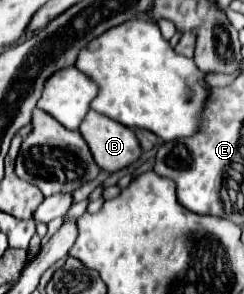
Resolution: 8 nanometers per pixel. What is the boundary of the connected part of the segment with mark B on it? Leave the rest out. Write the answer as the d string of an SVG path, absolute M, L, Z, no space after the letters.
M93 109L85 115L79 131L85 137L97 165L107 173L115 173L135 163L143 153L133 129Z

